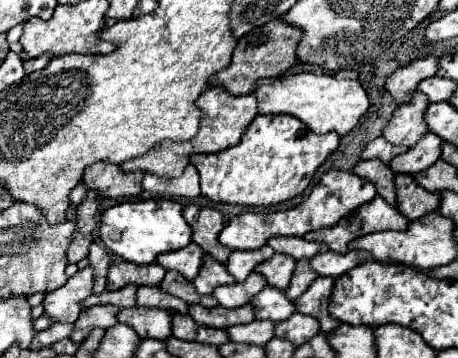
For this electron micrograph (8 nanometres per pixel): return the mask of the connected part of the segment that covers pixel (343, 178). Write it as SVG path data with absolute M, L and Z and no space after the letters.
M330 170L326 172L320 182L314 186L312 194L298 204L292 210L286 212L272 212L272 214L240 214L234 216L218 234L218 242L230 250L258 250L266 244L268 238L272 236L304 236L310 230L320 230L320 228L330 228L334 226L340 218L356 210L358 206L370 202L376 196L374 184L368 180L362 180L360 176L354 176L352 172L340 172L340 170Z

